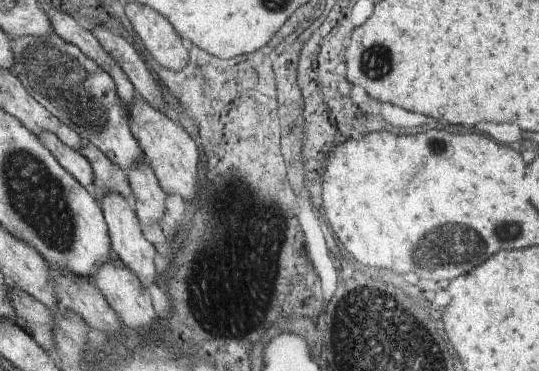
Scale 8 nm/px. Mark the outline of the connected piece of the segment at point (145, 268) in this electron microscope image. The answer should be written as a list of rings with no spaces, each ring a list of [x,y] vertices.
[[[109,193],[99,201],[101,201],[104,207],[105,218],[108,220],[115,256],[119,257],[125,263],[125,266],[128,266],[137,274],[139,282],[147,290],[153,290],[149,286],[149,282],[153,282],[155,280],[155,274],[157,274],[157,270],[155,270],[155,248],[153,248],[154,244],[149,244],[143,238],[143,232],[141,232],[139,222],[137,222],[138,216],[135,216],[135,212],[129,208],[129,202],[122,194]]]

